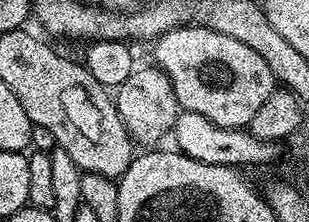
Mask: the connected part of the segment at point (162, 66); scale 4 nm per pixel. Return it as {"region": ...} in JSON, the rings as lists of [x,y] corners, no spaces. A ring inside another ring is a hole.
{"region":[[[181,25],[168,33],[161,33],[155,38],[155,64],[174,83],[174,93],[178,95],[178,103],[183,111],[194,111],[198,115],[206,115],[210,123],[218,123],[218,127],[243,129],[254,119],[254,114],[270,99],[270,95],[278,87],[276,76],[266,67],[266,59],[254,51],[254,47],[246,47],[246,43],[238,43],[238,39],[230,39],[230,35],[222,35],[213,29],[204,29],[201,25]]]}

